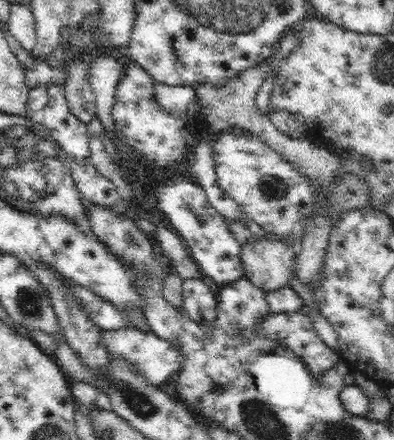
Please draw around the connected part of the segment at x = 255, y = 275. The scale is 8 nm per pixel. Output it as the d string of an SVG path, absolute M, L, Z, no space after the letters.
M267 231L263 238L253 240L253 245L241 248L244 278L266 293L290 284L295 270L297 245L288 244Z

